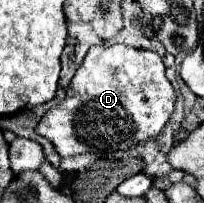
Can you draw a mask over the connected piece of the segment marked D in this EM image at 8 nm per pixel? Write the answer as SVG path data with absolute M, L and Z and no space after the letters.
M125 44L115 46L91 46L83 64L77 68L67 96L61 104L53 106L37 124L37 132L47 138L59 156L77 156L85 152L111 152L111 150L125 150L147 138L153 138L161 132L167 124L175 104L175 90L165 76L165 64L157 52L139 50Z

